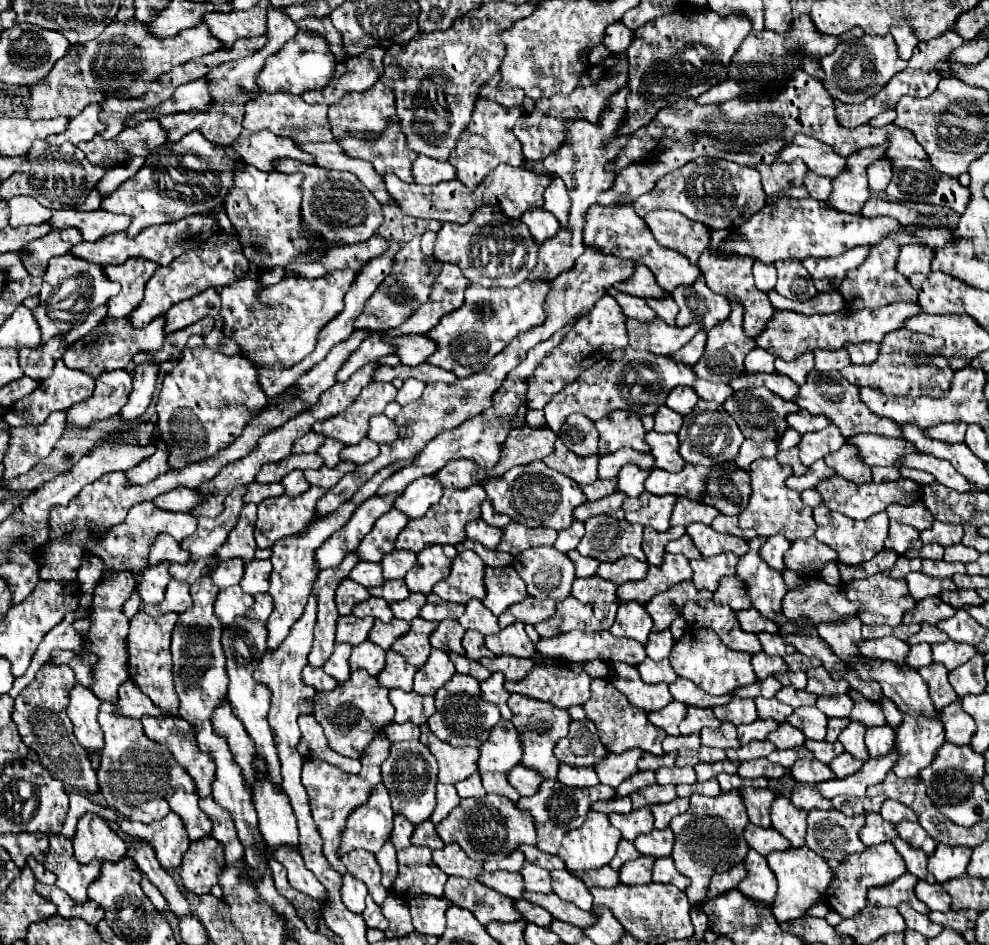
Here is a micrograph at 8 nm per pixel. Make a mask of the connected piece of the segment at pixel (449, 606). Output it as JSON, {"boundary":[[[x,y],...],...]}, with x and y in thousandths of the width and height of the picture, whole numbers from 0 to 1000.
{"boundary":[[[435,628],[433,638],[425,647],[425,653],[429,653],[431,657],[449,657],[449,655],[463,655],[467,649],[469,649],[469,640],[447,636],[439,628]]]}

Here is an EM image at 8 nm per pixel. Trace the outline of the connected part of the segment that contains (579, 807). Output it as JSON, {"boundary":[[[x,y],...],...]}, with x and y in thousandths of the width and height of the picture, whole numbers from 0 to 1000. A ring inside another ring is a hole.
{"boundary":[[[552,824],[546,831],[542,841],[526,843],[524,852],[526,852],[526,856],[538,860],[538,865],[540,865],[542,879],[544,879],[544,894],[542,896],[546,901],[550,901],[550,903],[562,905],[564,898],[566,898],[570,881],[574,881],[578,877],[584,877],[590,871],[593,860],[597,858],[597,852],[601,848],[617,848],[617,846],[621,846],[621,835],[615,833],[615,831],[601,831],[601,833],[584,835],[584,833],[574,833],[574,831],[566,829],[566,826]]]}

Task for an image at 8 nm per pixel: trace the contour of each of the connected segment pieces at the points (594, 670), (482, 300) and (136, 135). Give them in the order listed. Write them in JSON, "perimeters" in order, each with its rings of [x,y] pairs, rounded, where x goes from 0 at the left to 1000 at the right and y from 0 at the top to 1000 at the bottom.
{"perimeters":[[[[597,699],[590,704],[590,708],[597,716],[613,716],[615,714],[615,706],[609,699]]],[[[530,297],[526,304],[491,306],[483,299],[473,299],[469,323],[445,338],[441,348],[437,346],[431,357],[441,363],[441,374],[431,382],[445,390],[459,395],[461,399],[475,399],[493,386],[493,382],[518,361],[518,357],[550,342],[550,314],[554,312],[554,297]]],[[[158,126],[144,128],[142,132],[127,134],[119,145],[105,147],[97,143],[93,149],[81,151],[79,158],[87,162],[87,168],[105,179],[113,179],[119,172],[127,170],[131,164],[150,166],[158,156],[166,153],[166,139]]]]}

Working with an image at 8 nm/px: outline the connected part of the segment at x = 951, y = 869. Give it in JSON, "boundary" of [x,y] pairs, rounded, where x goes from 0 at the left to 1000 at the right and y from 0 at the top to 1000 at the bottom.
{"boundary":[[[948,894],[946,901],[938,907],[938,922],[946,928],[948,934],[954,934],[963,928],[977,924],[983,898],[981,896],[961,896]]]}

